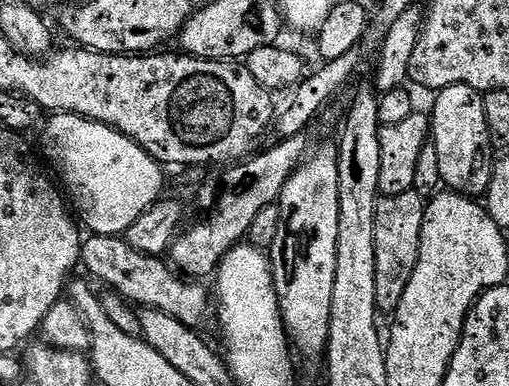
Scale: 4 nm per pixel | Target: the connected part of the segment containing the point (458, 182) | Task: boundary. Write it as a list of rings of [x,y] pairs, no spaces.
[[[468,81],[453,82],[438,91],[441,102],[432,102],[437,106],[437,119],[431,122],[431,146],[437,153],[437,170],[446,182],[446,187],[457,192],[469,192],[469,189],[482,189],[483,178],[477,175],[477,170],[485,166],[485,153],[489,150],[490,115],[485,114],[487,98],[480,94],[475,85]]]

